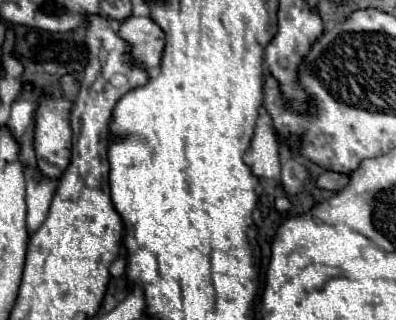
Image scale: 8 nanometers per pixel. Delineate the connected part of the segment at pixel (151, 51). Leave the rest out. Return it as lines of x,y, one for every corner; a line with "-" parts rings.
129,17
121,23
119,31
121,39
129,43
129,53
135,65
149,69
149,75
155,77
159,73
161,55
163,55
163,31
149,17

